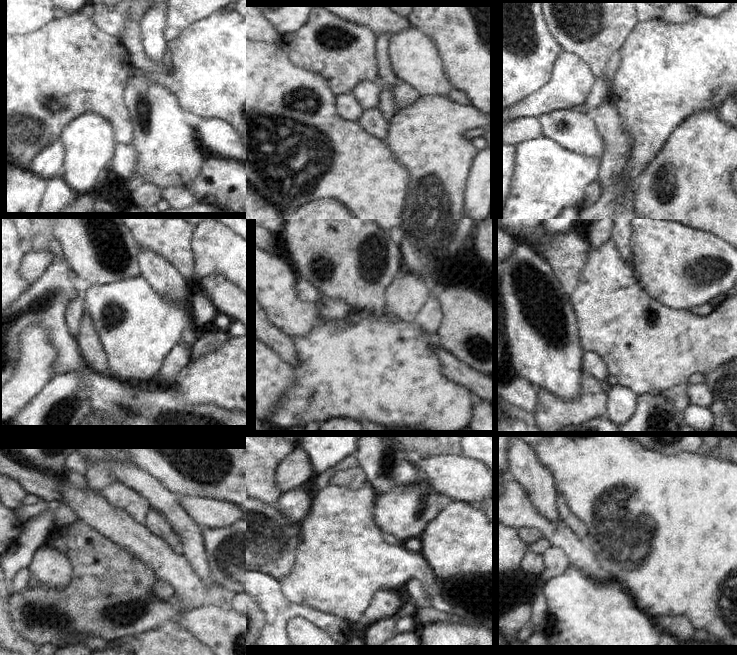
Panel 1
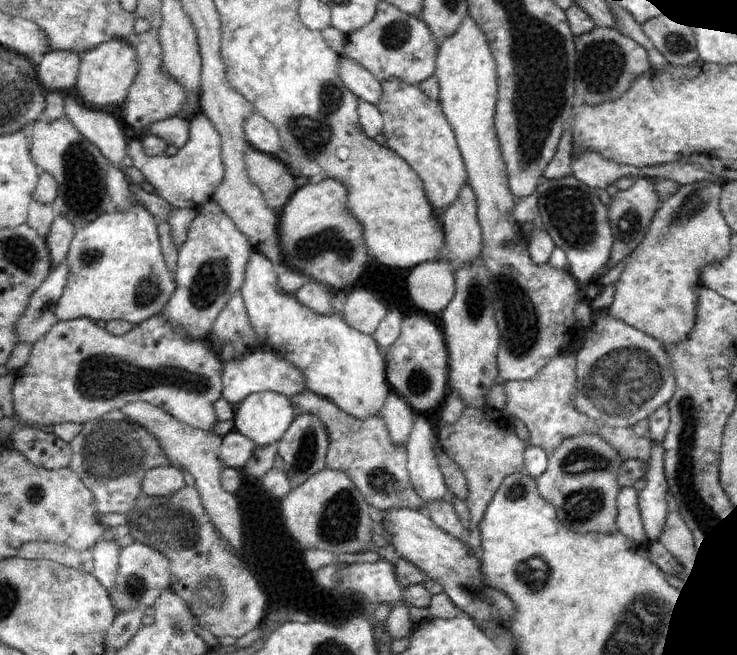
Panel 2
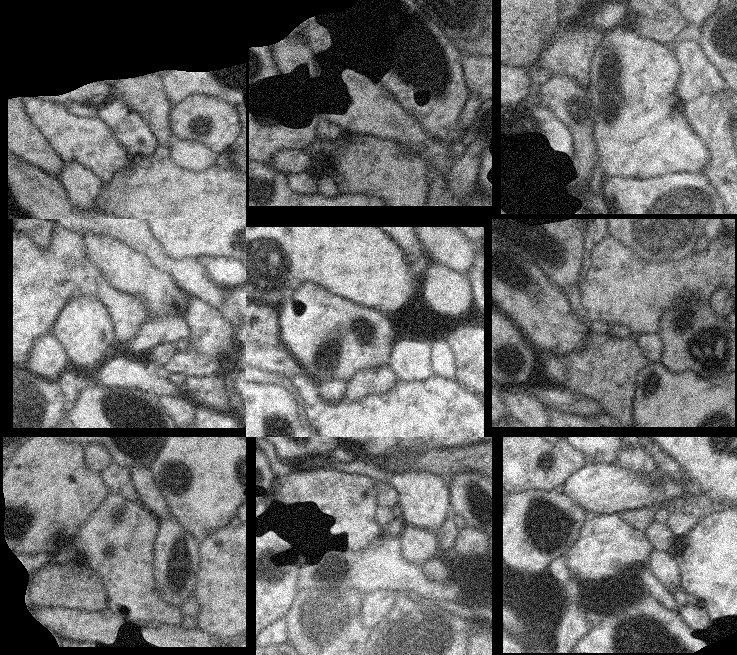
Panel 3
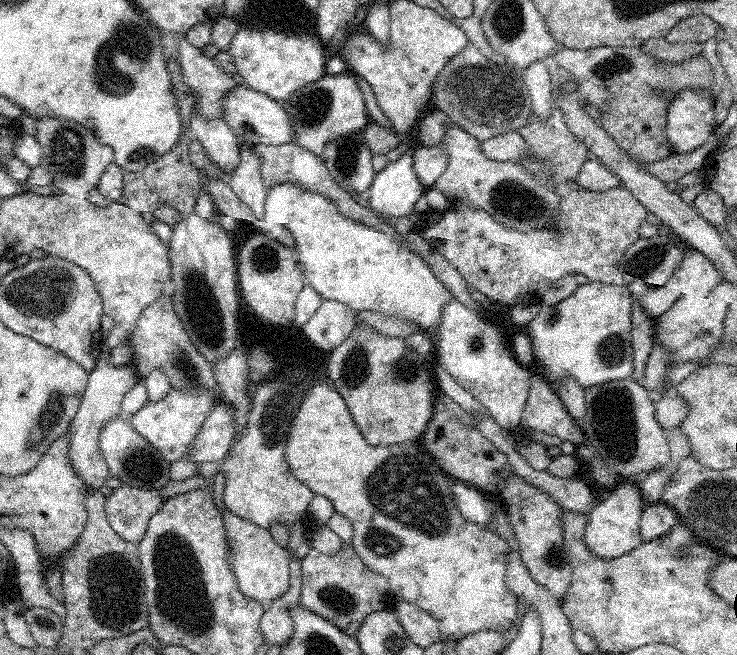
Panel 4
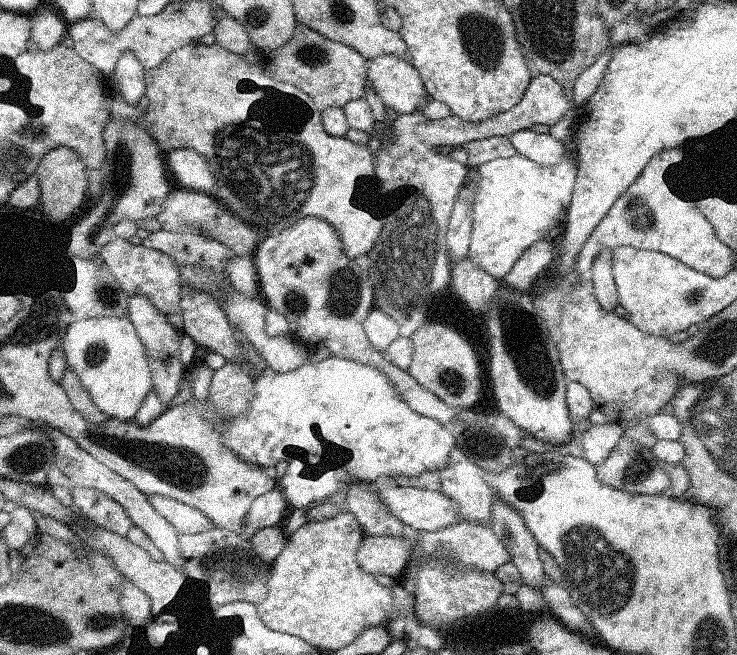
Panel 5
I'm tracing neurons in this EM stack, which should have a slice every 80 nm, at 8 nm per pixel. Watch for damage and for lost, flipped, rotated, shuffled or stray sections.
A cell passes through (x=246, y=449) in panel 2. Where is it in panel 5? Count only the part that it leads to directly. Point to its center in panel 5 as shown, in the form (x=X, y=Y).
(x=269, y=511)

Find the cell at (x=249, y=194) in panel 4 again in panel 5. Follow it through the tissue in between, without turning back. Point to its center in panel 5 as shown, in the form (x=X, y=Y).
(x=463, y=481)

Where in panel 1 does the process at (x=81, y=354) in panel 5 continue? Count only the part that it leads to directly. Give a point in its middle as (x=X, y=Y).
(x=139, y=327)

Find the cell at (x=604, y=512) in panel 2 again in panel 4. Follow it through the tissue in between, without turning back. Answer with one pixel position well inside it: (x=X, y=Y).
(x=70, y=152)

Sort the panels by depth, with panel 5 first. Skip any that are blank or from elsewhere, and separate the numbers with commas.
5, 1, 4, 3, 2

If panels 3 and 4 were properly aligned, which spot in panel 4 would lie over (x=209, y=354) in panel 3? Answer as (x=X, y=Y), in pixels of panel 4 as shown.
(x=517, y=443)

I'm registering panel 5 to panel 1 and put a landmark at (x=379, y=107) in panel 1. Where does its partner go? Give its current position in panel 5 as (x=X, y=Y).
(x=369, y=123)

